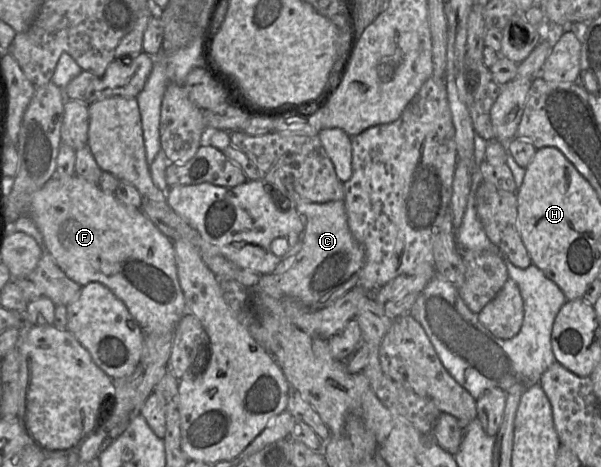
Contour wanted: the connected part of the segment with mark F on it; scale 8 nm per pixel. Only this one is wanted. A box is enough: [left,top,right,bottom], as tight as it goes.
[26,174,186,333]

